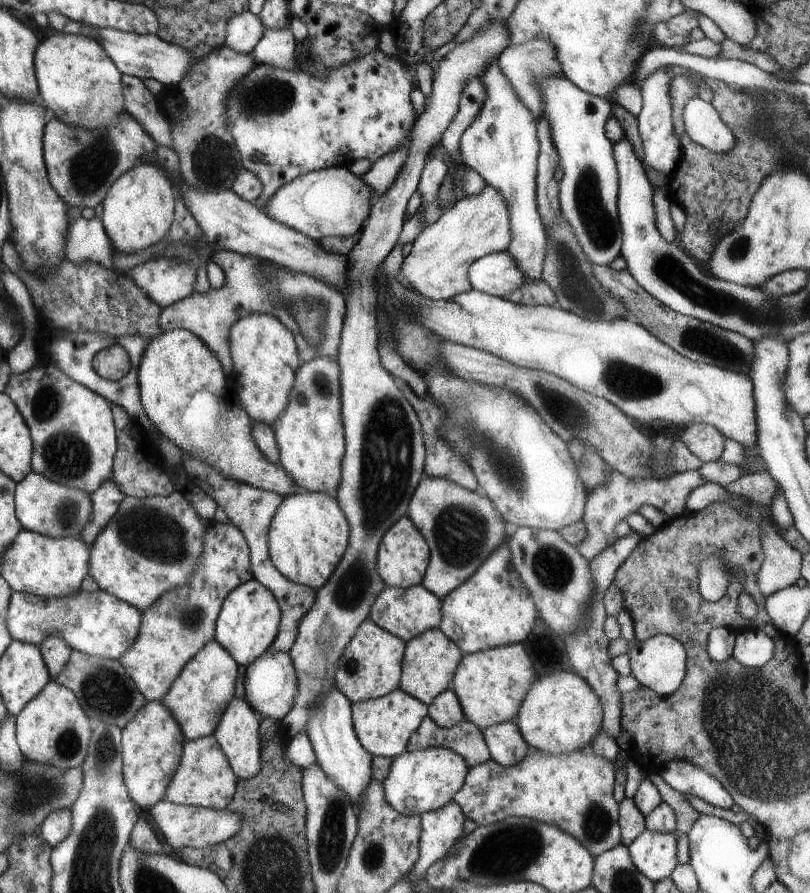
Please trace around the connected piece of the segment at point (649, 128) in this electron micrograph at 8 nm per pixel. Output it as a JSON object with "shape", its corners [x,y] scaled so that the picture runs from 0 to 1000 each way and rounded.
{"shape":[[[833,69],[817,76],[810,76],[800,87],[795,87],[795,94],[789,97],[794,110],[793,124],[785,131],[788,146],[793,158],[795,177],[793,181],[806,188],[810,193],[820,195],[832,195],[841,180],[841,159],[832,146],[832,134],[830,132],[830,110],[827,110],[827,94],[832,92],[830,87],[840,84],[840,74]]]}

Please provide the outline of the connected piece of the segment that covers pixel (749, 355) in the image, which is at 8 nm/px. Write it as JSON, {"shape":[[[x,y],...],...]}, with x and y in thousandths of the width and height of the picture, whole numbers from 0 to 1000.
{"shape":[[[731,296],[731,309],[736,310],[738,318],[746,320],[758,334],[768,336],[775,346],[775,356],[784,358],[820,385],[825,385],[830,392],[835,392],[840,399],[849,401],[854,405],[863,405],[889,412],[925,420],[931,408],[931,383],[910,372],[894,370],[879,362],[867,361],[860,356],[837,352],[812,338],[804,329],[800,329],[775,305],[775,301],[760,305],[751,298]]]}

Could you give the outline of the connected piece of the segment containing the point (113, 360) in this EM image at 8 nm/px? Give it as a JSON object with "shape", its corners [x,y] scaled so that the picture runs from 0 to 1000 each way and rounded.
{"shape":[[[131,387],[116,398],[114,410],[131,426],[148,426],[160,417],[160,399],[148,387]]]}

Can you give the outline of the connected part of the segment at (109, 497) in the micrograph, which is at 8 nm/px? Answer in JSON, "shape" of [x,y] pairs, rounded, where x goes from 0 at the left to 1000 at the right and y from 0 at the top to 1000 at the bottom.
{"shape":[[[138,534],[128,538],[126,544],[111,555],[111,560],[114,560],[112,581],[104,589],[104,594],[101,594],[101,598],[96,602],[101,607],[106,607],[109,611],[116,609],[121,598],[131,591],[136,580],[143,576],[143,571],[146,571],[146,567],[153,560],[153,557],[148,544],[138,538]]]}

